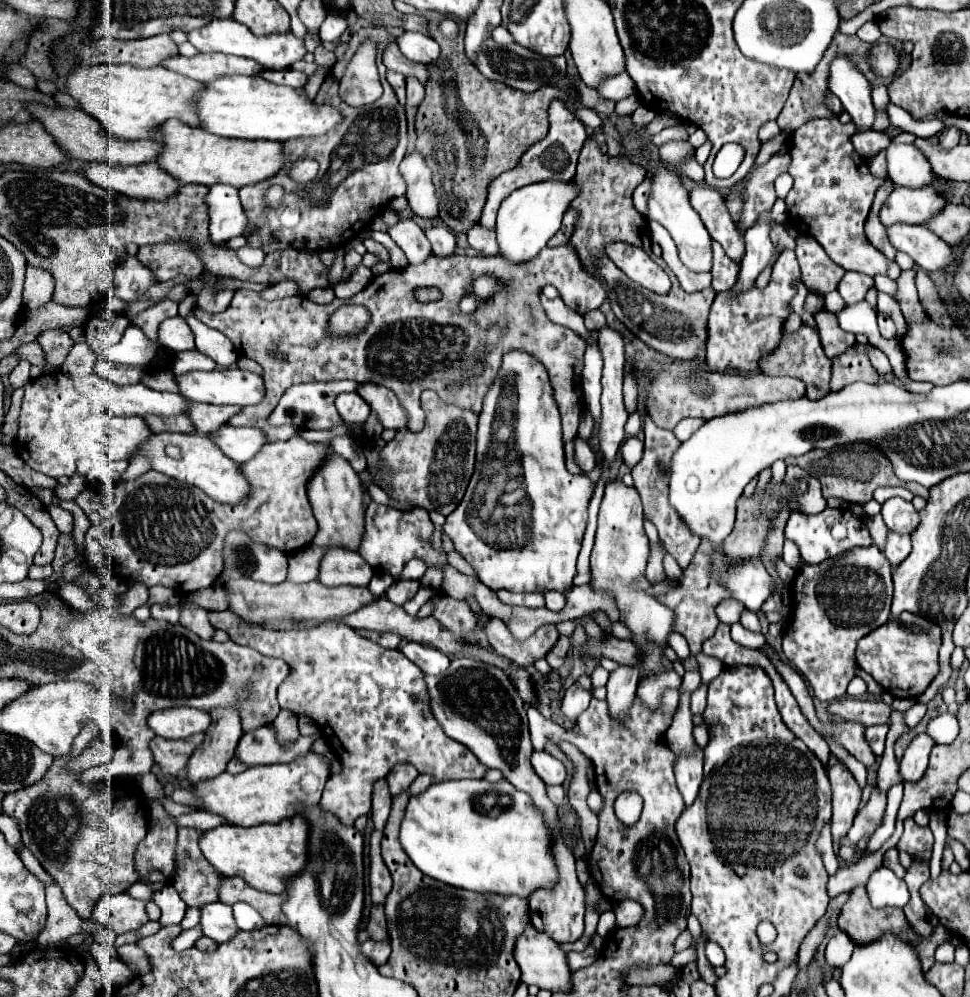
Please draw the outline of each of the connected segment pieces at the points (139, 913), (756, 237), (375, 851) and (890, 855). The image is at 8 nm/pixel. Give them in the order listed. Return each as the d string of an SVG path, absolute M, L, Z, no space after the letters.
M127 893L105 895L93 909L91 919L99 925L111 929L115 935L123 931L139 929L149 921L145 911L145 899L133 899Z
M777 199L773 209L763 211L757 217L755 225L745 231L743 237L745 237L747 251L745 251L745 257L741 261L741 271L739 271L739 277L737 277L737 283L735 283L733 291L751 289L755 285L757 275L771 263L773 243L769 239L769 233L771 233L773 225L785 223L785 217L787 217L785 201Z
M373 831L371 841L369 841L369 855L371 855L371 877L369 879L371 879L371 899L375 905L385 903L385 897L391 891L391 873L383 863L381 847L379 847L381 837L383 837L381 831Z
M889 849L889 851L885 853L885 857L883 857L883 867L891 869L897 877L903 877L903 875L905 875L905 869L903 869L903 865L899 863L899 857L897 857L897 849Z

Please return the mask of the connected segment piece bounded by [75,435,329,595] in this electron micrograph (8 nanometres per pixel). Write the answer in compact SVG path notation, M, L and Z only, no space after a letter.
M295 435L289 441L267 443L261 451L239 465L241 473L249 481L249 493L239 503L227 505L211 499L199 487L189 487L177 479L171 479L157 471L147 471L139 475L135 481L125 481L115 485L115 493L101 493L95 487L87 487L75 499L75 503L85 511L91 521L91 527L85 533L83 559L91 573L95 575L113 575L117 579L133 579L147 587L163 585L175 589L181 595L211 587L219 573L223 571L223 551L225 551L225 535L231 529L243 529L255 543L263 543L267 547L279 549L283 553L293 553L313 541L317 533L317 521L311 513L311 505L307 499L305 483L311 473L323 463L329 445L325 443L307 443L303 437Z

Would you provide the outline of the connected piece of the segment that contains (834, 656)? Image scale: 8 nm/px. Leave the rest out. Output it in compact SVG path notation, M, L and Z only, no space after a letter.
M877 545L855 547L835 559L825 559L825 563L817 565L803 563L803 567L797 571L791 583L791 613L783 631L783 653L787 661L809 681L813 695L819 701L833 701L845 697L847 685L855 677L857 669L855 645L863 635L887 623L891 597L891 563Z

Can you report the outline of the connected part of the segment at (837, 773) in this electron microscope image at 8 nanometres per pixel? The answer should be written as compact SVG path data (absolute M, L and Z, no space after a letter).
M841 761L829 767L829 779L833 785L831 833L833 833L833 843L839 845L839 841L847 835L849 827L853 825L853 817L857 815L861 803L861 787Z

